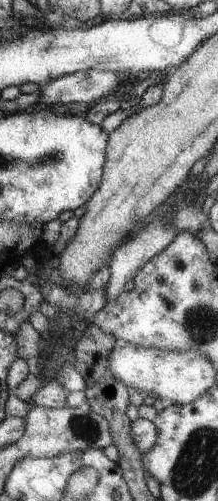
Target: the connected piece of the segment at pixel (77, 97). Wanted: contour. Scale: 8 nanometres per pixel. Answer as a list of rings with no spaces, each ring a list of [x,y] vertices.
[[[87,69],[63,75],[44,86],[39,103],[45,105],[69,105],[93,103],[108,98],[119,84],[117,74],[111,71]]]

